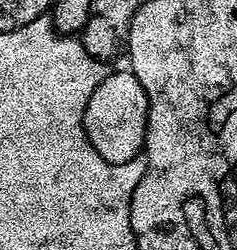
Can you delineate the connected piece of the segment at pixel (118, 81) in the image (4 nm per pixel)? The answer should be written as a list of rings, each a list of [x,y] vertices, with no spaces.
[[[127,68],[110,71],[88,97],[84,109],[84,130],[92,147],[108,163],[123,164],[138,157],[145,145],[147,94],[133,72]]]

